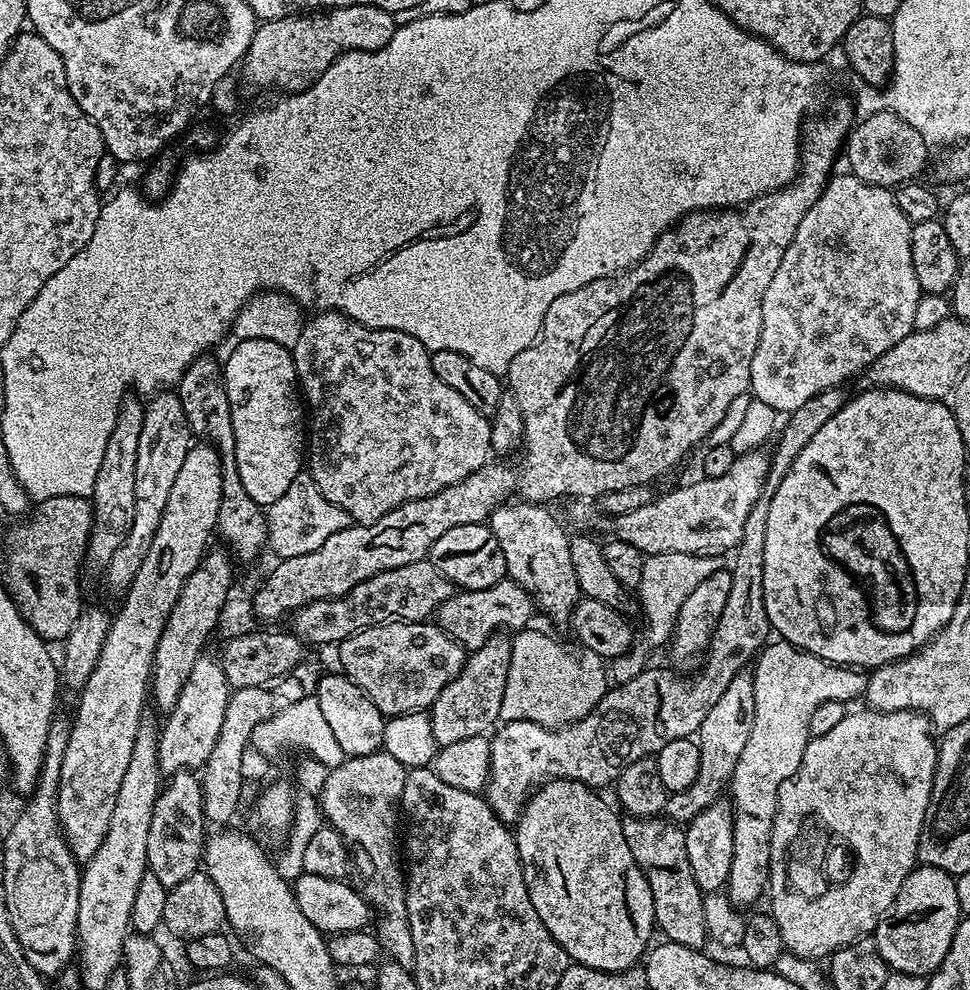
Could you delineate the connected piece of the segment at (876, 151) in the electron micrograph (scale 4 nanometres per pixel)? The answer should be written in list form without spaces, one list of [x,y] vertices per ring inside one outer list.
[[[887,110],[869,112],[864,121],[857,123],[848,133],[846,156],[848,152],[847,171],[857,176],[862,182],[870,182],[870,186],[882,186],[893,190],[917,179],[916,176],[924,168],[928,160],[930,146],[922,138],[906,118],[898,118],[898,114]]]

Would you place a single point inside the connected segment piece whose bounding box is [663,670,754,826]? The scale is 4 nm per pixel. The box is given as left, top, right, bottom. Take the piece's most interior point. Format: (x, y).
(724, 732)

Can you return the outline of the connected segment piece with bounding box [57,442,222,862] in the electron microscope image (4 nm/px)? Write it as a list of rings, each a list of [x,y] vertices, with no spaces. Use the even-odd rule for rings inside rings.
[[[207,442],[193,443],[192,448],[186,454],[186,459],[182,461],[181,468],[178,469],[178,475],[176,476],[176,479],[174,481],[174,487],[170,489],[170,499],[168,499],[166,502],[166,510],[162,514],[162,522],[158,522],[158,531],[156,531],[154,534],[154,542],[150,545],[150,550],[146,553],[146,558],[144,561],[142,561],[142,567],[138,570],[138,574],[134,574],[134,582],[131,584],[131,586],[128,587],[127,592],[123,593],[121,600],[124,600],[124,601],[121,602],[120,609],[117,610],[116,616],[114,612],[114,615],[111,617],[110,623],[108,625],[108,633],[106,634],[106,642],[102,642],[102,654],[98,658],[98,666],[94,666],[94,674],[90,674],[90,678],[86,682],[86,686],[82,691],[79,692],[77,700],[80,700],[80,701],[78,701],[76,704],[76,717],[74,718],[71,717],[71,720],[70,720],[71,728],[69,730],[69,742],[66,745],[66,752],[63,755],[61,782],[60,782],[60,785],[58,786],[57,814],[58,814],[58,818],[60,819],[61,830],[64,833],[65,840],[68,843],[69,849],[72,851],[73,858],[75,858],[79,862],[87,862],[92,859],[92,856],[94,854],[98,854],[98,846],[102,846],[102,838],[106,838],[106,830],[110,830],[110,814],[114,814],[114,798],[118,798],[118,786],[122,786],[122,778],[126,774],[126,766],[130,766],[130,750],[134,750],[134,734],[138,734],[138,726],[140,725],[140,719],[146,714],[146,708],[144,708],[144,700],[146,704],[146,699],[149,697],[149,694],[150,694],[150,677],[152,675],[152,663],[154,662],[154,650],[158,646],[158,638],[162,638],[162,630],[166,626],[166,622],[168,621],[168,615],[170,614],[170,610],[174,610],[174,602],[178,602],[178,594],[182,594],[182,590],[184,589],[184,583],[188,578],[190,578],[190,574],[194,574],[194,570],[198,570],[198,566],[200,565],[200,563],[204,561],[205,552],[209,551],[210,544],[208,544],[208,539],[211,538],[212,532],[214,536],[214,533],[217,531],[216,523],[218,522],[218,506],[220,505],[221,502],[222,502],[222,466],[220,465],[220,455],[218,455],[212,448],[211,444]]]

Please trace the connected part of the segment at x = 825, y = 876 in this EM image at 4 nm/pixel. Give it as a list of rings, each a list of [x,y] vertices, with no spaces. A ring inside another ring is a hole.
[[[849,711],[828,733],[809,739],[806,754],[802,754],[802,762],[791,780],[782,782],[778,790],[778,806],[774,818],[774,830],[770,834],[770,866],[768,867],[768,888],[772,892],[772,908],[770,914],[778,922],[778,930],[782,930],[782,942],[785,949],[795,956],[809,958],[831,957],[832,953],[848,944],[865,939],[875,933],[881,920],[892,908],[894,898],[906,882],[912,869],[917,867],[916,851],[920,845],[920,834],[924,830],[924,819],[928,813],[928,804],[932,800],[932,783],[936,773],[937,737],[932,737],[934,729],[931,720],[920,712],[864,712]]]

